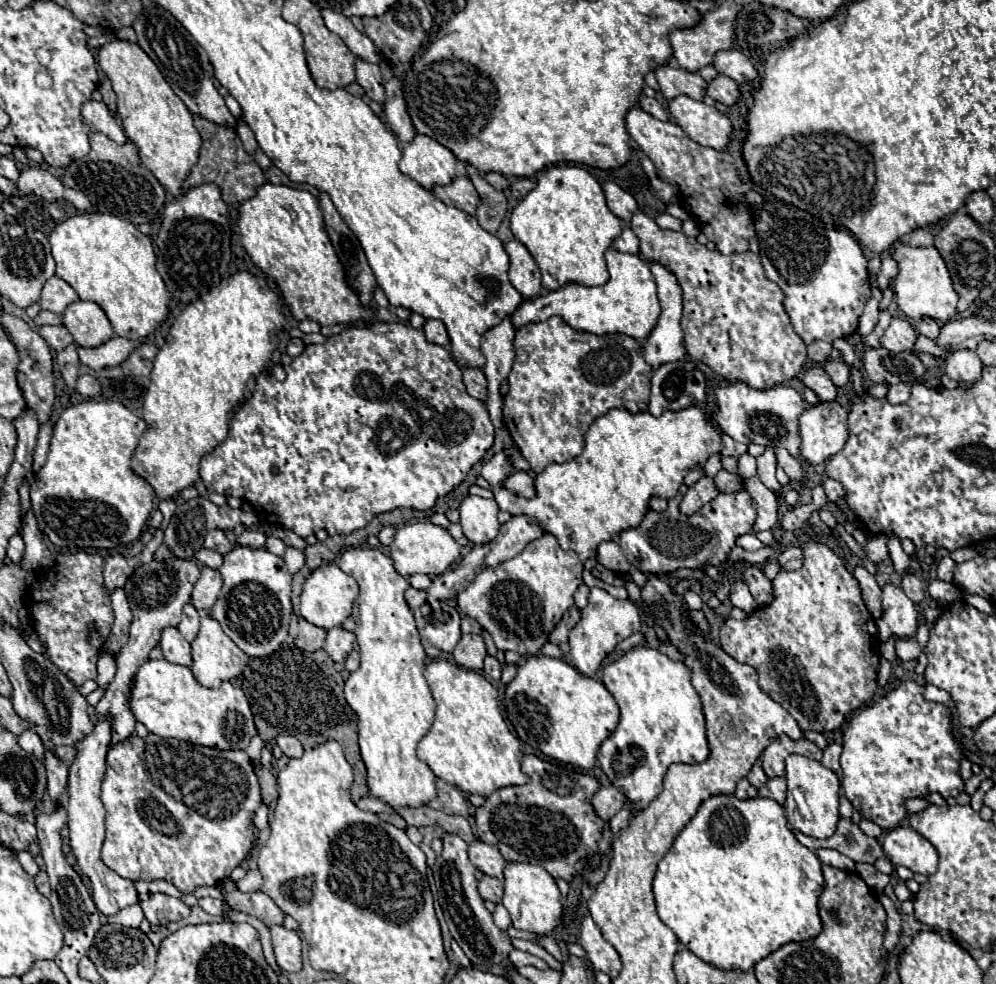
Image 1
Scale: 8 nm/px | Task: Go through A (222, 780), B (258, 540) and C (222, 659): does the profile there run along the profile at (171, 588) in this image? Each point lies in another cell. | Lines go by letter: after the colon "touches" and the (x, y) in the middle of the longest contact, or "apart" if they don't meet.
A: touches (123, 739)
B: apart
C: apart

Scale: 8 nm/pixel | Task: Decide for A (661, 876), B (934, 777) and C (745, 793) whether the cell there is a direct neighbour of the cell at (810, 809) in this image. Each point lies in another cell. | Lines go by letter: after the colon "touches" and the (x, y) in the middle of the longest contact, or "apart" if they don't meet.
A: touches (787, 819)
B: touches (840, 784)
C: apart

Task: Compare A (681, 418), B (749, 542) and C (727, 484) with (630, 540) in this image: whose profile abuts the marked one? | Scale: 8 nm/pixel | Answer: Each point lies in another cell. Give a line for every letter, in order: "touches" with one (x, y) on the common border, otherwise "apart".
A: touches (632, 527)
B: touches (742, 535)
C: touches (732, 493)

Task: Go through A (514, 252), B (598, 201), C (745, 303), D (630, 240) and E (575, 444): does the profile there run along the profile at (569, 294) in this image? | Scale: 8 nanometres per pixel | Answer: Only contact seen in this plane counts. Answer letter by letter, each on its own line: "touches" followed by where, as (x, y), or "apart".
A: touches (535, 297)
B: touches (587, 285)
C: touches (642, 257)
D: touches (624, 251)
E: touches (580, 330)

